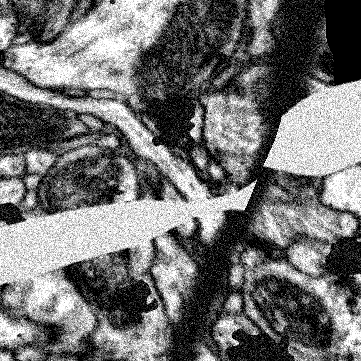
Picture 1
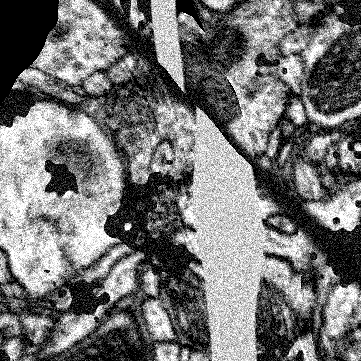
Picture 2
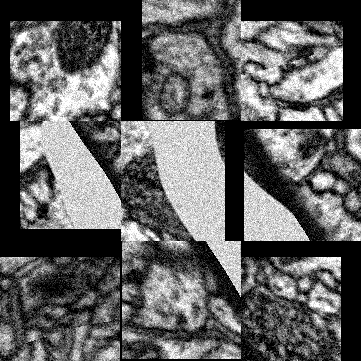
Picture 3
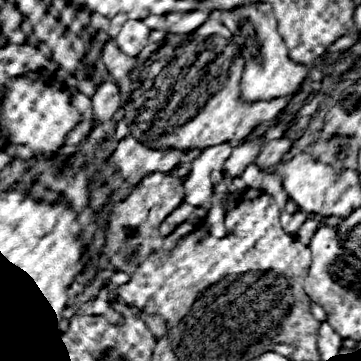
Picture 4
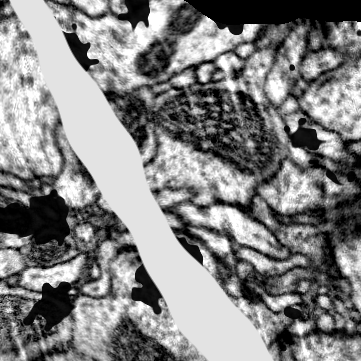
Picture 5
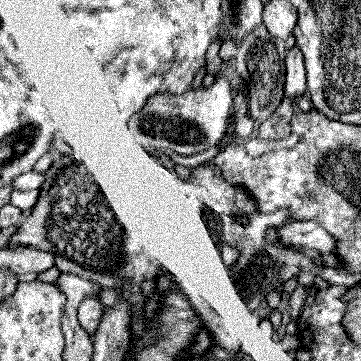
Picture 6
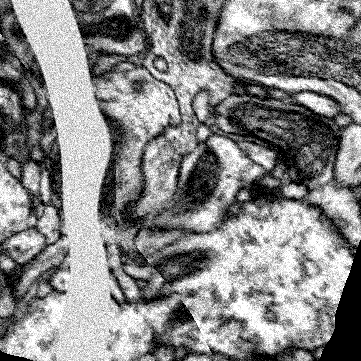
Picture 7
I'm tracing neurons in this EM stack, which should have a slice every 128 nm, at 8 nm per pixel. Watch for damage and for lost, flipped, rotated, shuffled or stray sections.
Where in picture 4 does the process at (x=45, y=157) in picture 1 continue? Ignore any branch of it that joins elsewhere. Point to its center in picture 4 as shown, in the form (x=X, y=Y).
(x=107, y=96)

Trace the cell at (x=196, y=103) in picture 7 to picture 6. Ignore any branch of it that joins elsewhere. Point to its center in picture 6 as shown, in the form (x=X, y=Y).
(x=254, y=148)

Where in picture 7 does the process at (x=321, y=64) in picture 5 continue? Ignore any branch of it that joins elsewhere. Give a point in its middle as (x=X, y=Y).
(x=27, y=245)

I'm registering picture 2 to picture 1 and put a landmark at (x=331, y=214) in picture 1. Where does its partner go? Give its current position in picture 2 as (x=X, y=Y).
(x=239, y=20)

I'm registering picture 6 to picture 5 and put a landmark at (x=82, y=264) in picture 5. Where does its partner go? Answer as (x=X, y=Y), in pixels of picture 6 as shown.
(x=277, y=116)

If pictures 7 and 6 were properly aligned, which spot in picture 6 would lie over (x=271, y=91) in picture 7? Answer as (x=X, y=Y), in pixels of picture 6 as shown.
(x=300, y=88)

